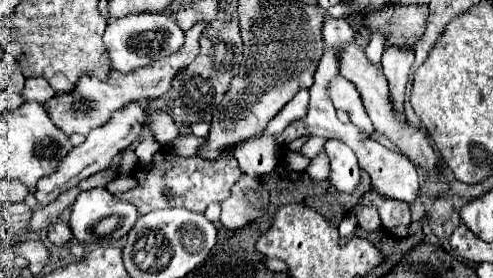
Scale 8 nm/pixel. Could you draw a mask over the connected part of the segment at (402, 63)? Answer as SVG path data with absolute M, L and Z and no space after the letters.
M389 47L383 53L381 69L387 77L391 89L391 105L395 105L395 115L405 117L405 87L409 81L409 69L413 65L413 51Z

